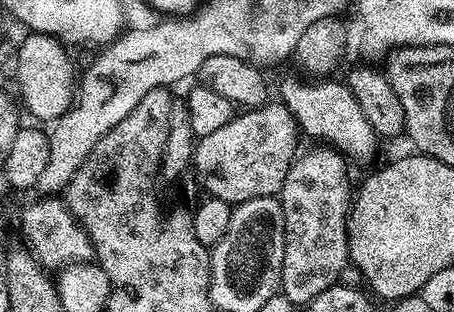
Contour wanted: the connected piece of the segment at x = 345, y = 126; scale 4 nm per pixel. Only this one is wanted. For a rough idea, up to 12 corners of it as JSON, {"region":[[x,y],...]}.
{"region":[[287,76],[302,135],[367,160],[377,137],[342,79]]}

